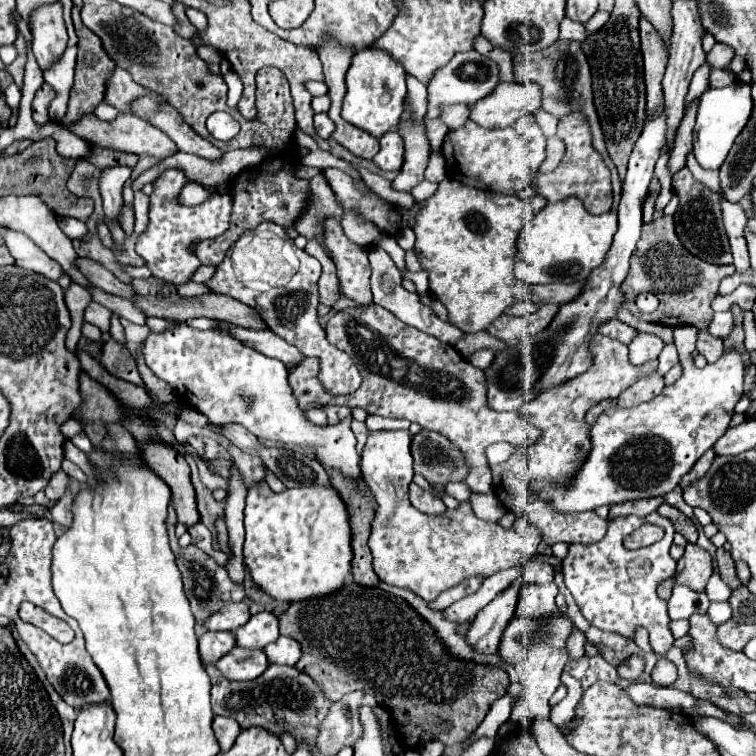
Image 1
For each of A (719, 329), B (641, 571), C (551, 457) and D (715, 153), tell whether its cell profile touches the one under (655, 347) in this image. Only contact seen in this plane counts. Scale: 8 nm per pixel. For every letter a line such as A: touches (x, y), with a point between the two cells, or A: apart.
A: apart
B: apart
C: touches (634, 364)
D: apart

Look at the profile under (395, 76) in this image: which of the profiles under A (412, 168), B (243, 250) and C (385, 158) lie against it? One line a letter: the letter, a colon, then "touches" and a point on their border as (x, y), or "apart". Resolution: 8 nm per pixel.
A: touches (400, 114)
B: apart
C: touches (387, 131)

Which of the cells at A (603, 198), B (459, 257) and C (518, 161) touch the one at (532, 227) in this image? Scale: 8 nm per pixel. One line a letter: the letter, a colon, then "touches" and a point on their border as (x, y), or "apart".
A: touches (582, 203)
B: touches (515, 246)
C: apart

